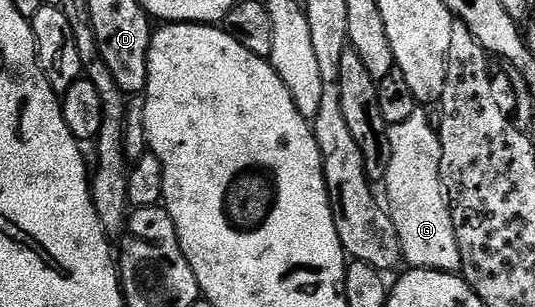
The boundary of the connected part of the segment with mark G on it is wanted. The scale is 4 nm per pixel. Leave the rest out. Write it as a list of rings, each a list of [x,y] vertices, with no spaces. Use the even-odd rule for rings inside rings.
[[[417,107],[405,123],[390,126],[385,205],[403,248],[403,261],[410,268],[458,274],[461,270],[461,251],[457,247],[447,194],[443,191],[439,174],[441,143],[436,126],[432,118],[431,121],[427,118],[427,113],[426,108]]]

